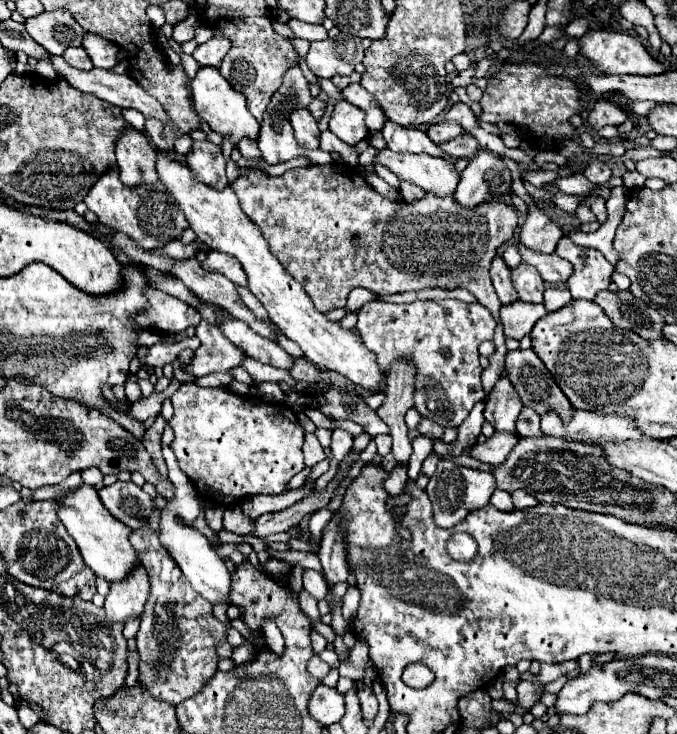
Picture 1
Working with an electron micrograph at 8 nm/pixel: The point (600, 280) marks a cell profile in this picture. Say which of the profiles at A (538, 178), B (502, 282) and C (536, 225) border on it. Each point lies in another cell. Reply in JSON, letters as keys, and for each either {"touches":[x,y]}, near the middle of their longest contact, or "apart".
{"A":"apart","B":"apart","C":{"touches":[558,243]}}

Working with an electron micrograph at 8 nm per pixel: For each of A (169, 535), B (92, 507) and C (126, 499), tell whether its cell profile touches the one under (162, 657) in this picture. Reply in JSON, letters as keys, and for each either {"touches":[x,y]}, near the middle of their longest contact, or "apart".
{"A":{"touches":[176,564]},"B":{"touches":[133,546]},"C":{"touches":[145,520]}}

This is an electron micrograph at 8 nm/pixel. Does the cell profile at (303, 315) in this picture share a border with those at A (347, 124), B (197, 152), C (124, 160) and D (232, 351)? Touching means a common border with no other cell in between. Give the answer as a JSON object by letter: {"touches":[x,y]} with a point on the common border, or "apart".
{"A":"apart","B":{"touches":[201,182]},"C":{"touches":[156,166]},"D":"apart"}

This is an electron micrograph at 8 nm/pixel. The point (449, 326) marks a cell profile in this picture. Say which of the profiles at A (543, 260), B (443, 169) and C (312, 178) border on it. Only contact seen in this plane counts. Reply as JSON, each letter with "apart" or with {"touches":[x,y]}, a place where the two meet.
{"A":"apart","B":"apart","C":{"touches":[492,317]}}

